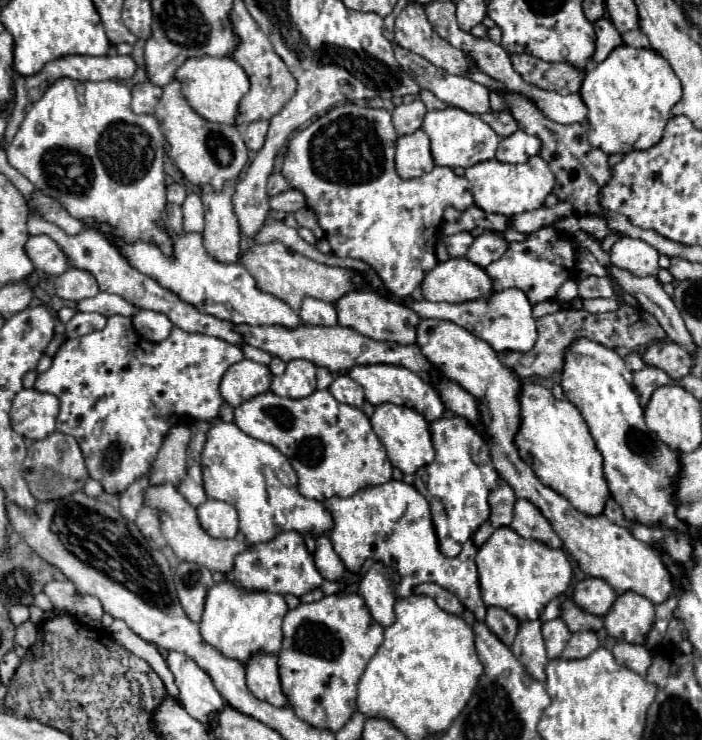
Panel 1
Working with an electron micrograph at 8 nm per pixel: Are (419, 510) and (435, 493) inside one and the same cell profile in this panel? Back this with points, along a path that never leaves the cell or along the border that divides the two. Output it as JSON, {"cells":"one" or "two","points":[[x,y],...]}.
{"cells":"two","points":[[412,485],[417,488],[429,503],[439,550],[446,557],[457,557],[461,553],[463,544],[467,540],[472,539]]}

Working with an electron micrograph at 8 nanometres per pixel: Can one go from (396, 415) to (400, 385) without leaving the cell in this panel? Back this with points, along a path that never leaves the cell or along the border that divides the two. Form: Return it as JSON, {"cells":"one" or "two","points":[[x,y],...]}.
{"cells":"two","points":[[375,407],[384,403],[406,406],[419,412],[429,423]]}

